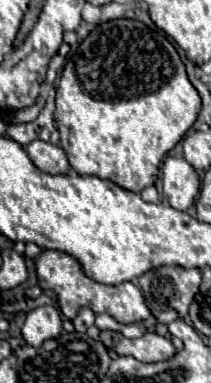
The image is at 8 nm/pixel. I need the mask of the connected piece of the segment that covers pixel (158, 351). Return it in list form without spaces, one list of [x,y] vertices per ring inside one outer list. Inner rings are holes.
[[[101,330],[99,340],[107,348],[109,348],[109,344],[113,344],[113,350],[119,356],[133,356],[141,362],[159,362],[159,360],[167,360],[175,354],[175,346],[171,344],[171,340],[167,340],[165,336],[159,336],[157,332],[145,332],[141,338],[129,340],[121,332]]]

